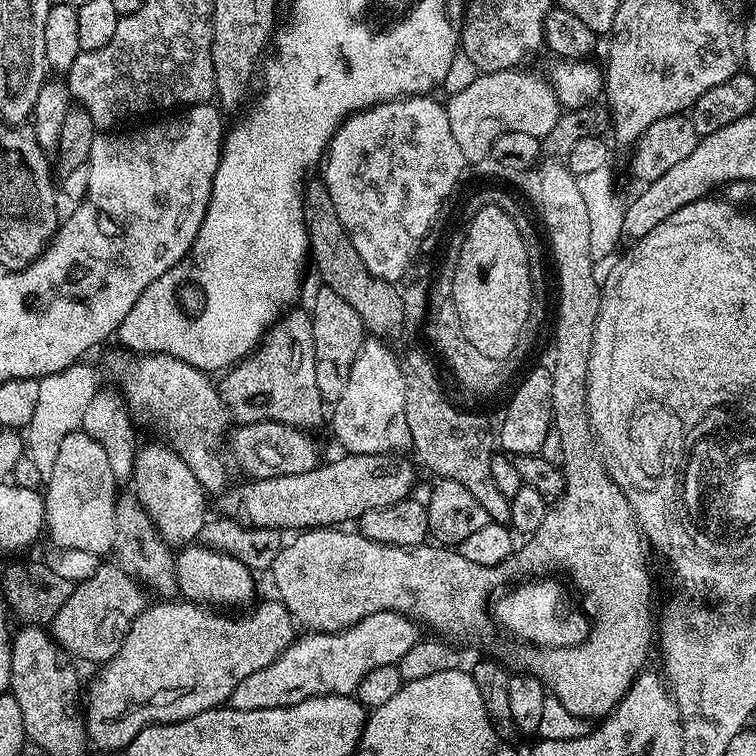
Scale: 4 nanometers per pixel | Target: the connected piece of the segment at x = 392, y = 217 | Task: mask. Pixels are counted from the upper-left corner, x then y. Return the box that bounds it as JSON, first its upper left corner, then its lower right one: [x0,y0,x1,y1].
[322,94,466,282]

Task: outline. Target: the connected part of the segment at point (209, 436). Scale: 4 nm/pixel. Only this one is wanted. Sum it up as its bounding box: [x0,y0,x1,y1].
[108,351,230,494]

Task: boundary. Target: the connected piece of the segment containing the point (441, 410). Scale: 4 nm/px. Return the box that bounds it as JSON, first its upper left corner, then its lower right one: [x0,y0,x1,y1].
[402,353,510,524]

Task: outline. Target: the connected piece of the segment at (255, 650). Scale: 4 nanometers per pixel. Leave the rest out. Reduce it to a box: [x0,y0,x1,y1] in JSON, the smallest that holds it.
[86,598,298,752]

